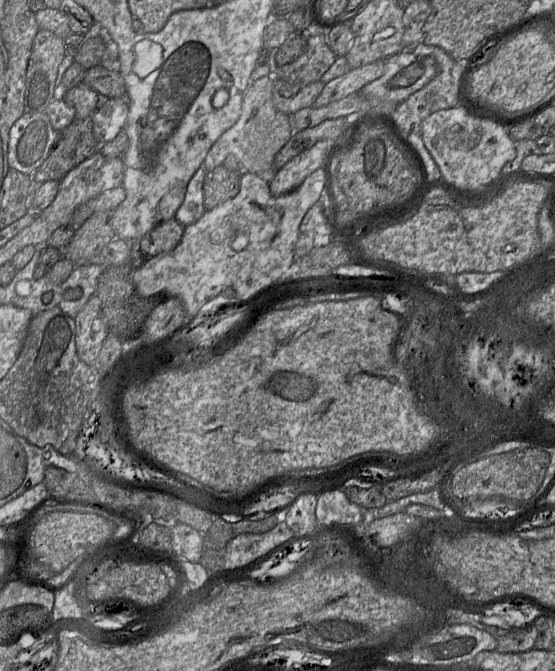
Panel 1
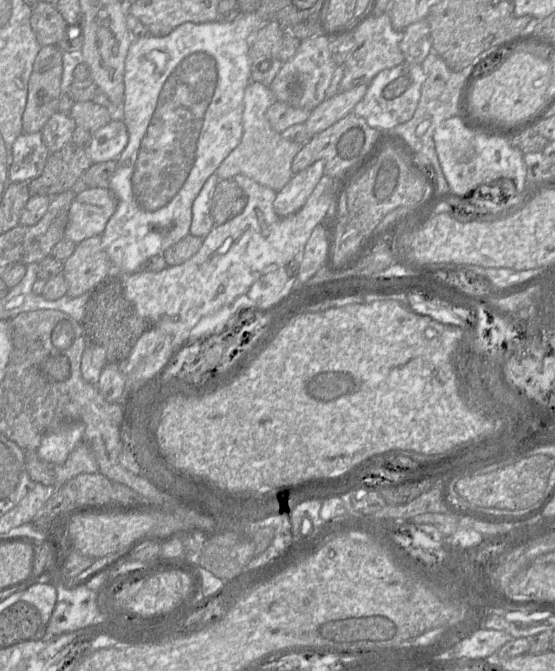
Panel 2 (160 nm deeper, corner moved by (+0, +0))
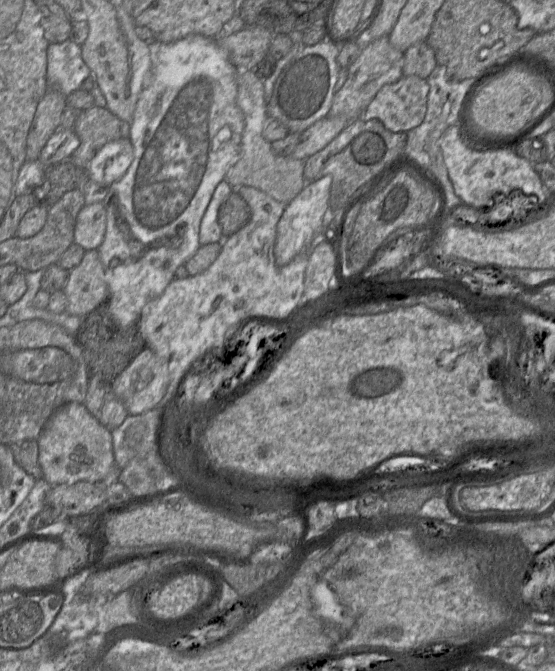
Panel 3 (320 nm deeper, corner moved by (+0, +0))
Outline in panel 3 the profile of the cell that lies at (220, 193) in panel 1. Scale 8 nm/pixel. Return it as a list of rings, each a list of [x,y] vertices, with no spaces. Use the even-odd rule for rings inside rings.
[[[233,190],[219,206],[217,215],[224,239],[238,232],[249,222],[251,209],[246,200]]]

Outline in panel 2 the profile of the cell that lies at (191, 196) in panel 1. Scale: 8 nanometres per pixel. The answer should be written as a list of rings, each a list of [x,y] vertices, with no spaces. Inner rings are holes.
[[[212,174],[203,185],[192,205],[190,234],[205,238],[215,226],[210,213],[210,194],[220,178]]]

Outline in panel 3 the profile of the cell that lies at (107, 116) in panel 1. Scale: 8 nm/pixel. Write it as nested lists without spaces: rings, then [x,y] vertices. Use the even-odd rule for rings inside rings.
[[[120,137],[105,144],[90,161],[88,178],[109,187],[127,171],[133,160],[133,145],[130,138]]]

